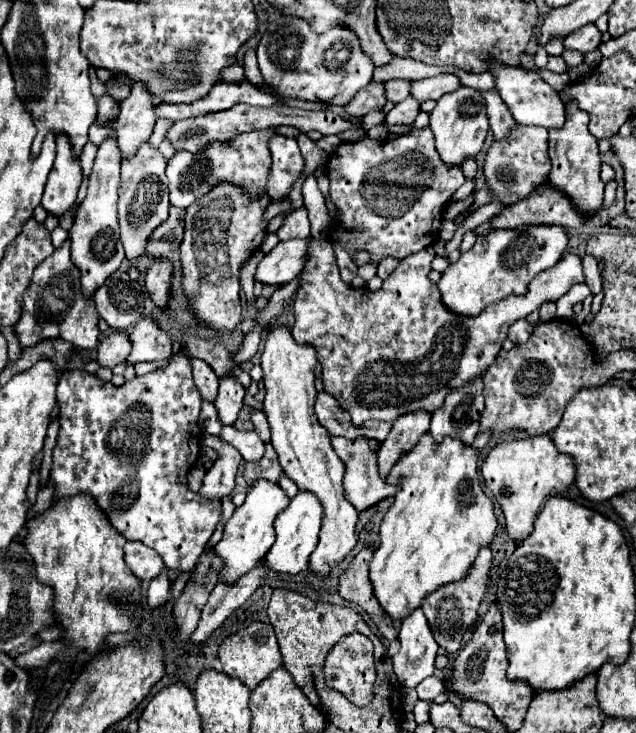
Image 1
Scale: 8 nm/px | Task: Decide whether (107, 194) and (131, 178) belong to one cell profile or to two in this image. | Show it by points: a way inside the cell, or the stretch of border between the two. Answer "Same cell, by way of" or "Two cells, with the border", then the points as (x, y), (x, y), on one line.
Two cells, with the border (123, 159), (121, 165), (121, 184), (119, 189), (117, 211), (118, 220), (120, 223), (120, 236), (123, 240), (125, 257)

